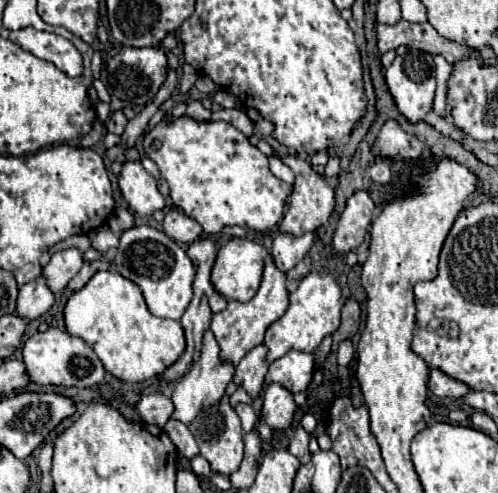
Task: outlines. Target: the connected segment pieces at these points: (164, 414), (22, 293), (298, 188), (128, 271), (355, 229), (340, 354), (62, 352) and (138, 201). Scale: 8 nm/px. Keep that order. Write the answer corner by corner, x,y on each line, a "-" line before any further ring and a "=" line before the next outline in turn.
161,391
149,393
139,399
137,411
145,423
163,427
167,423
167,419
173,415
173,401
171,401
171,397
163,395
=
37,277
19,289
17,313
23,319
33,321
33,319
43,317
51,309
53,303
55,303
55,295
53,291
49,291
45,277
=
289,155
283,157
283,163
287,167
291,167
291,171
295,173
295,187
293,193
289,197
289,209
281,221
281,231
285,233
293,233
293,235
303,235
307,231
315,231
317,227
325,225
329,215
333,213
333,205
335,205
335,191
327,185
325,177
315,173
311,163
299,157
=
149,225
133,227
121,235
115,265
123,277
131,279
141,287
147,307
153,315
163,319
175,319
175,321
181,319
185,307
189,307
193,299
195,267
189,255
173,239
169,239
163,231
=
357,191
347,199
347,207
333,235
333,249
337,255
345,255
363,243
367,227
373,221
373,211
375,203
369,191
=
343,341
341,345
339,345
339,351
337,351
337,363
341,365
341,367
347,367
349,363
351,363
351,359
353,359
353,343
351,341
=
49,327
43,333
31,335
23,345
23,361
29,377
39,385
63,385
63,387
93,387
105,379
105,367
97,353
77,337
71,337
65,329
=
141,161
123,163
121,173
119,173
119,187
123,187
123,197
133,213
147,217
153,211
165,207
165,199
155,185
155,177
145,171

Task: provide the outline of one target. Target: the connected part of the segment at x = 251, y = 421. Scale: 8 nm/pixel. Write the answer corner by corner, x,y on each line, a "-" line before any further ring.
239,403
239,405
235,407
235,411
237,411
237,415
241,417
243,431
251,431
251,429
255,427
255,421
257,421
257,415
255,415
253,407
247,405
247,403

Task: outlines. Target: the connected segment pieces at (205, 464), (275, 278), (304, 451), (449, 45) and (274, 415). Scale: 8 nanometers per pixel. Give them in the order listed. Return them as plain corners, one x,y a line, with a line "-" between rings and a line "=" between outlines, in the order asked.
197,455
191,459
191,469
201,475
201,477
209,477
211,475
211,467
209,467
209,461
203,457
203,455
=
267,257
265,259
263,281
261,281
261,287
259,287
257,295
249,303
229,301
225,311
213,315
211,331
213,331
213,335
215,335
215,339
221,347
221,359
237,365
243,359
245,353
249,353
253,347
263,343
263,335
269,329
269,325
275,323
289,307
289,291
285,287
285,281
287,281
287,275
281,269
277,269
277,265
273,263
271,257
=
301,425
297,429
293,429
291,441
289,441
289,451
301,463
309,463
309,459
311,459
311,453
309,453
309,433
=
401,19
397,25
377,25
377,47
381,53
387,53
389,49
397,49
399,45
417,47
431,55
443,55
447,63
455,65
461,59
473,57
479,59
481,55
461,43
443,39
429,23
409,23
=
269,383
263,391
263,419
265,423
275,429
287,429
291,425
293,413
295,413
295,401
293,393
285,391
279,383

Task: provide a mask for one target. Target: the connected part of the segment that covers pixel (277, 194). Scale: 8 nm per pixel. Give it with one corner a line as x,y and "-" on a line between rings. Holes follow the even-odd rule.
165,117
153,131
145,135
143,147
145,147
145,153
157,163
161,177
169,183
173,203
181,207
185,215
199,221
205,235
217,235
231,225
239,225
239,227
247,227
255,231
269,231
282,219
285,199
291,193
289,185
277,179
269,171
267,157
257,147
253,147
249,139
241,131
237,131
231,123
225,123
225,121
199,123
189,117
179,117
179,119
-
155,139
161,141
159,149
151,149

